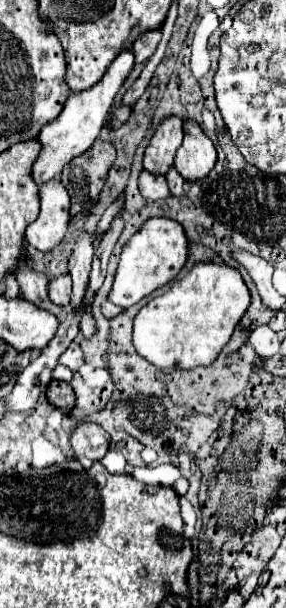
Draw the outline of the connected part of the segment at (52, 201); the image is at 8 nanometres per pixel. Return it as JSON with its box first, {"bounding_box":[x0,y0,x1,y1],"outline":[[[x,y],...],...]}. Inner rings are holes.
{"bounding_box":[25,179,71,251],"outline":[[[51,179],[41,185],[41,211],[39,217],[27,227],[25,239],[31,247],[39,251],[49,251],[57,247],[69,225],[71,199],[61,181]]]}

